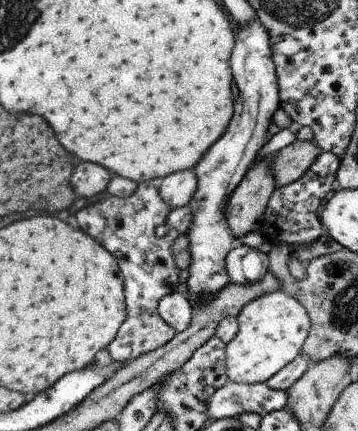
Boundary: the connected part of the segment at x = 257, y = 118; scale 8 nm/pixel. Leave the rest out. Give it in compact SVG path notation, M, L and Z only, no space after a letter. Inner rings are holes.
M258 18L245 27L238 26L231 65L232 76L236 78L239 88L236 114L223 136L194 166L198 183L195 194L188 202L192 210L192 225L186 234L190 252L186 294L190 302L199 304L207 304L215 298L231 280L226 268L227 256L236 242L224 210L237 185L247 177L259 150L268 144L271 138L269 125L273 123L275 112L280 108L280 88L270 36Z

